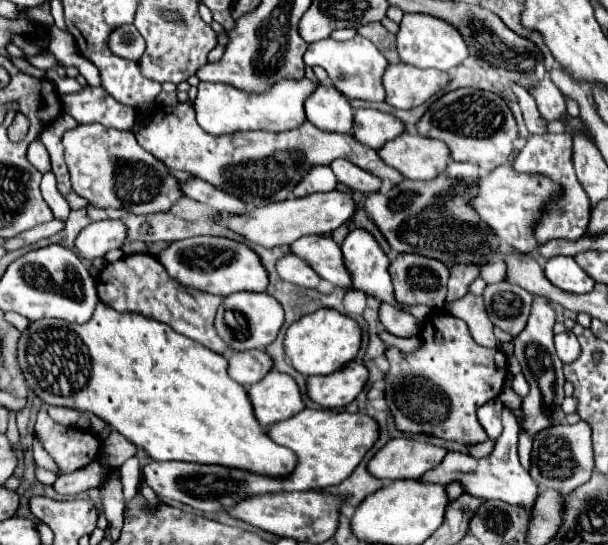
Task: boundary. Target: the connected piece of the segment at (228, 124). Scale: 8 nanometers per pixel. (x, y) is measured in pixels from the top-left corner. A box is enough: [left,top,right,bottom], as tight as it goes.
[194,79,316,135]

